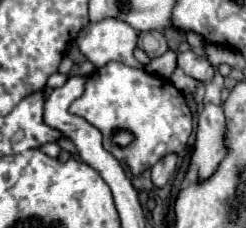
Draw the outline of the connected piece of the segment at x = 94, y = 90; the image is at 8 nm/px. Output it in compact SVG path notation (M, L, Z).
M109 62L97 68L85 82L85 92L71 104L71 114L85 118L103 134L103 144L125 160L125 166L139 176L161 156L183 152L193 132L193 116L183 94L167 80L121 62Z

